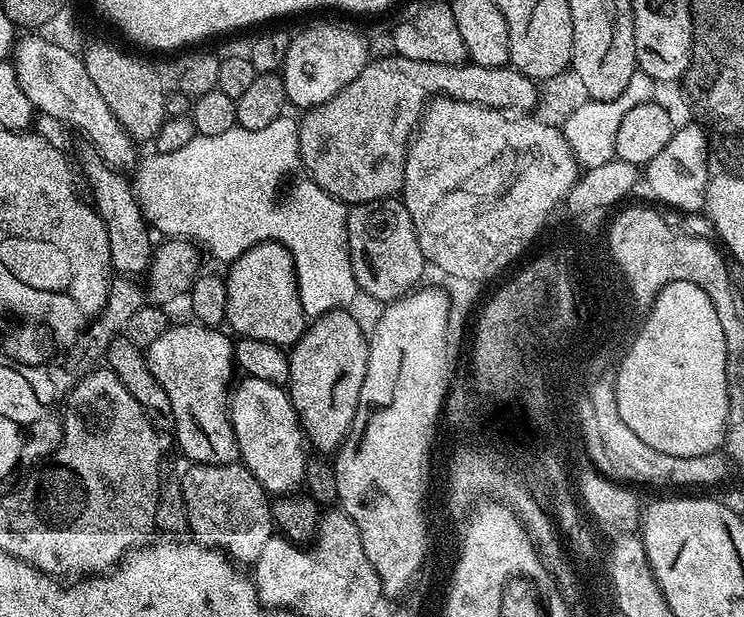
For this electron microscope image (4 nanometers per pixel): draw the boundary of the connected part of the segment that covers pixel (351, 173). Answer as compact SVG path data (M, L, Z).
M394 55L381 60L369 59L368 64L334 98L322 102L317 108L309 108L299 117L300 133L298 146L304 163L303 171L326 194L345 206L365 204L375 200L395 197L404 187L404 171L408 158L408 147L417 131L425 108L433 98L465 100L480 104L484 108L511 108L513 110L532 110L541 99L541 89L537 81L523 76L517 68L505 66L478 66L471 62L462 64L431 64L418 62L405 56Z

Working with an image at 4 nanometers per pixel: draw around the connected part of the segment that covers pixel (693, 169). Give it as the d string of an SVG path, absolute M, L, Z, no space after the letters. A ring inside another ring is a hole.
M691 122L685 128L677 127L670 142L646 166L648 188L664 204L680 212L696 212L705 207L706 186L710 179L710 140L699 123Z

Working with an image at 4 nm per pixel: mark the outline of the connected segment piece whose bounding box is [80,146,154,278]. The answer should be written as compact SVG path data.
M85 146L80 152L80 168L84 171L84 176L88 179L88 184L92 187L91 203L96 209L96 213L102 218L106 226L106 238L110 238L110 262L113 273L124 278L140 278L148 271L148 264L152 261L154 243L152 244L153 233L150 225L140 212L140 204L136 201L136 194L133 185L130 183L123 171L114 169L104 161L92 146Z

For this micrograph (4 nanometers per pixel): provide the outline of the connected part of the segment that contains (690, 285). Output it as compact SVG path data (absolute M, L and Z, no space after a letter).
M675 280L666 285L665 288L656 294L656 301L653 302L648 316L645 317L639 331L629 345L628 351L620 360L620 368L616 374L616 397L618 398L618 414L622 414L622 422L646 442L646 446L654 446L656 452L662 454L674 454L678 458L694 458L705 456L711 452L721 451L724 443L724 435L728 429L728 391L726 390L726 334L722 322L718 322L718 314L714 311L714 302L710 302L710 294L702 290L702 286L694 286L694 282Z

